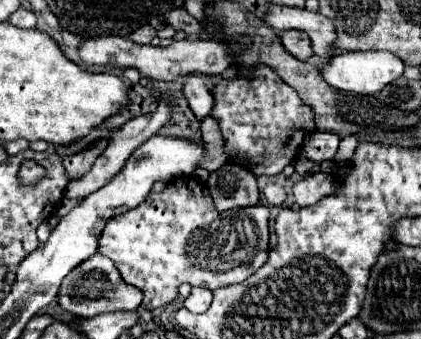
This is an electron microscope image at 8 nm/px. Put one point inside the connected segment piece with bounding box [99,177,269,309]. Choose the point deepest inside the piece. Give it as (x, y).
(150, 244)

